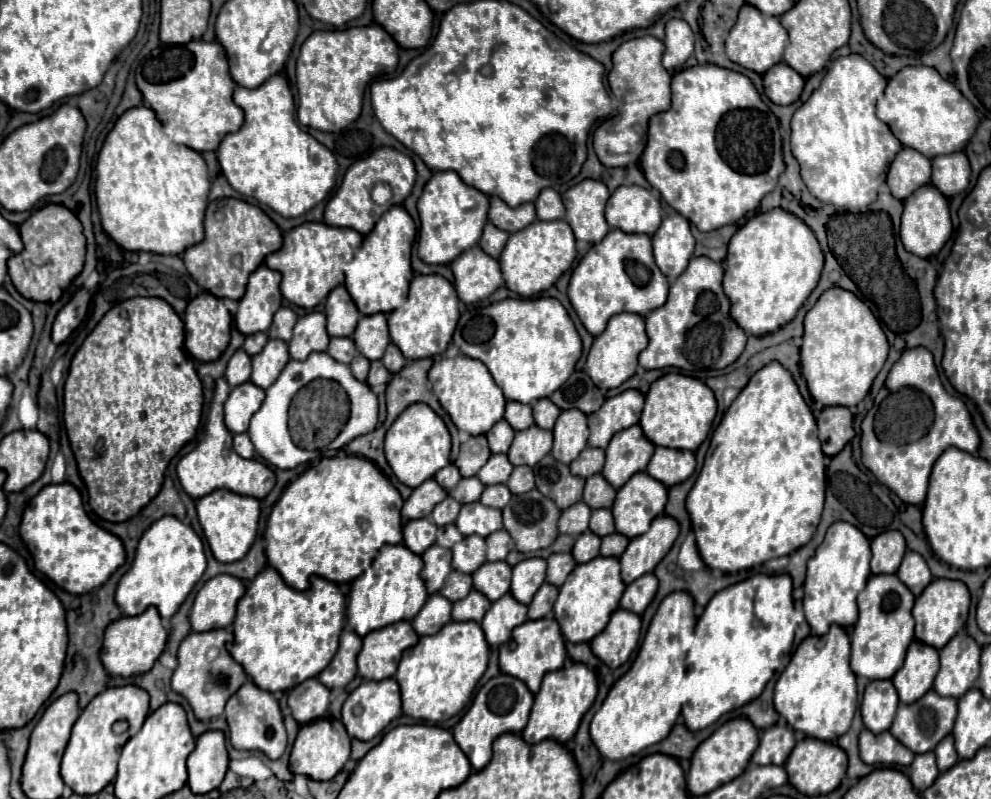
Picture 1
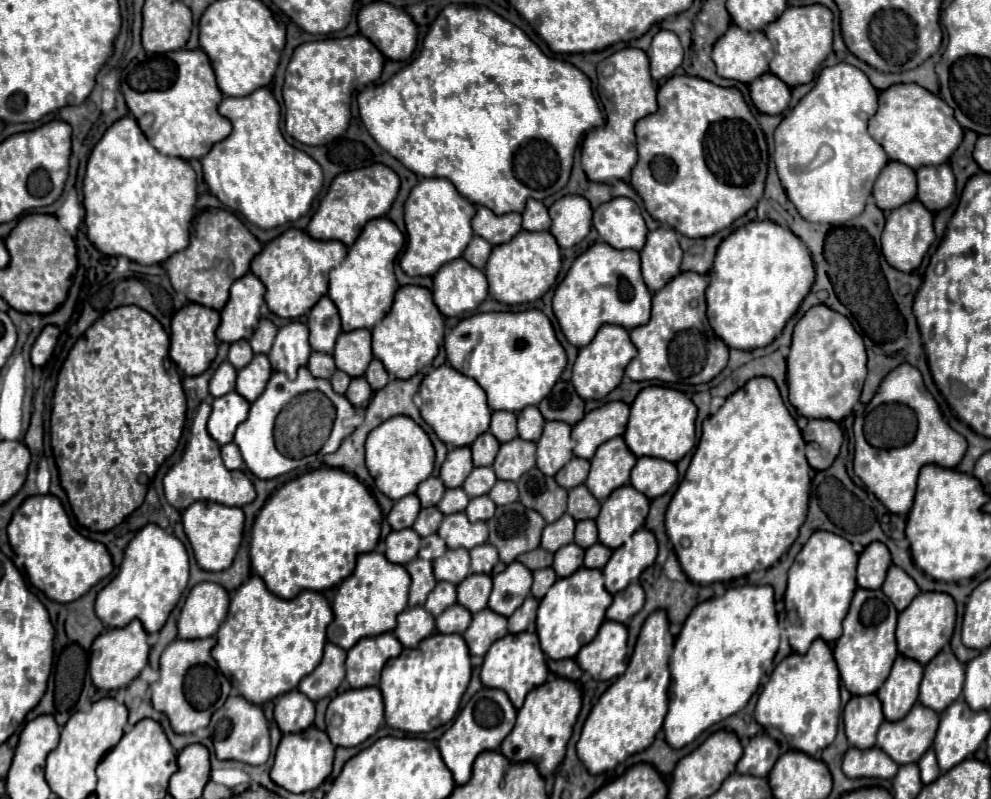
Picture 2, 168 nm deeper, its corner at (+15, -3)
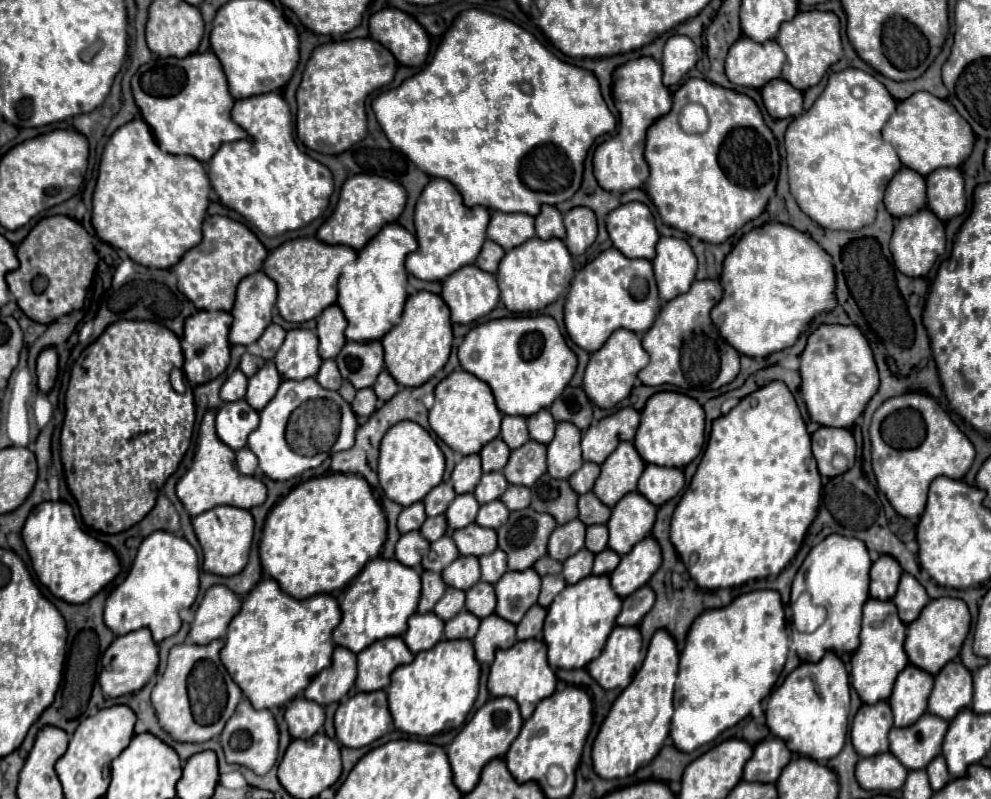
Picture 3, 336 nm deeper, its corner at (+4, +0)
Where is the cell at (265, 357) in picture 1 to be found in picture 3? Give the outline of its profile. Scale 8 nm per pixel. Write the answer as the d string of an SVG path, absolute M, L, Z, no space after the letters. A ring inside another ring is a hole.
M267 361L253 377L249 377L249 387L247 387L247 395L245 395L247 403L251 403L251 407L261 411L275 395L279 383L281 383L281 375L279 375L275 363Z

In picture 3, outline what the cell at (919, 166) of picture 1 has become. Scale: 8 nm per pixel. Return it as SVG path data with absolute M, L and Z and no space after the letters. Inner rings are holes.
M907 167L899 169L887 185L885 207L893 217L913 215L925 207L925 177Z

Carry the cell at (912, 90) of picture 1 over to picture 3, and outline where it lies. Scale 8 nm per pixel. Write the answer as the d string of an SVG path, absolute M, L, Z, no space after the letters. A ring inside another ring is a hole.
M917 91L897 103L895 113L883 127L883 139L893 145L905 167L919 171L923 177L935 171L935 167L961 167L975 143L971 125L955 111L955 107L927 91Z

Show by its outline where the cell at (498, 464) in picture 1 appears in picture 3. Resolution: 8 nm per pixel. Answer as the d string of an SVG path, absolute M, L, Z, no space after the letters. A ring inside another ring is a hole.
M491 471L491 473L483 473L483 477L481 477L481 481L473 493L475 493L479 503L489 503L489 501L499 499L507 487L509 487L509 483L503 477L503 473Z

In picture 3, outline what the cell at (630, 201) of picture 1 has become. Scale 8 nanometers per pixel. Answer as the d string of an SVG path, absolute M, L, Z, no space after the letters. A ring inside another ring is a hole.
M631 201L619 205L607 215L607 231L625 257L655 257L655 243L659 241L659 233L655 229L655 219L645 203Z

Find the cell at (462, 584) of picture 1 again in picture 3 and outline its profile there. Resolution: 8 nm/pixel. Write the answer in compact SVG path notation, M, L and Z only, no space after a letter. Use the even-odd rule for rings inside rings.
M447 587L447 589L445 589L445 595L437 601L437 605L435 605L433 611L435 611L443 621L447 621L447 619L455 617L463 607L465 607L465 591L455 589L455 587Z

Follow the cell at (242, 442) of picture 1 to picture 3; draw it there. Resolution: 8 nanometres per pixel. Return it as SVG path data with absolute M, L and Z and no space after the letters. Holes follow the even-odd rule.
M243 447L237 451L237 469L243 473L243 475L253 475L255 469L257 469L257 455Z

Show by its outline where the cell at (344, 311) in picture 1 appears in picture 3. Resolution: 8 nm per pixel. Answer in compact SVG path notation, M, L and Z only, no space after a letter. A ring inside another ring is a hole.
M329 305L317 319L317 335L319 335L319 355L323 359L333 359L341 347L345 345L345 327L347 319L341 307Z

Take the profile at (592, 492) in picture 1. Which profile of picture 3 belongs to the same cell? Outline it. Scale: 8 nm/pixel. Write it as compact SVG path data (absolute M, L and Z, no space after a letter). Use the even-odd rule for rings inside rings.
M583 493L579 495L579 519L585 525L595 525L595 523L607 523L611 515L611 509L597 499L595 493Z

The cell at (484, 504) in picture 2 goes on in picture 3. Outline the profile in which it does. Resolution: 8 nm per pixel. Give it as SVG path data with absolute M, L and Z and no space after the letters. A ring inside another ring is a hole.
M495 499L495 501L491 501L491 503L483 503L483 505L479 507L477 523L479 523L481 527L499 529L499 527L507 521L507 515L509 515L507 507L505 507L499 499Z

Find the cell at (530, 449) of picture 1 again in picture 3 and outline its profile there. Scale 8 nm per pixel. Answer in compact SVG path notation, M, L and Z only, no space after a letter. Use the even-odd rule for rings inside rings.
M527 441L523 447L513 449L509 463L503 467L503 475L511 485L531 487L539 475L547 471L545 465L547 447L537 441Z

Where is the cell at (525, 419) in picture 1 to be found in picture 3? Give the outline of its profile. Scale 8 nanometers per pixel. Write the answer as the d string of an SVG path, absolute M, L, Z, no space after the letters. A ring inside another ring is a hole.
M505 415L501 423L501 439L509 445L509 449L515 449L527 443L529 441L527 421L519 415Z

